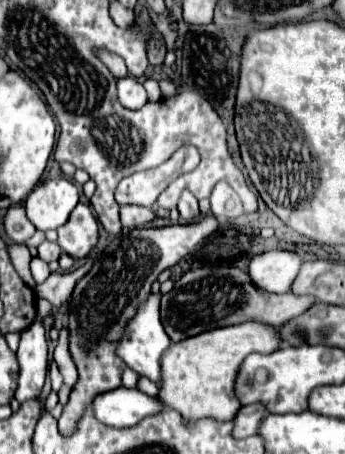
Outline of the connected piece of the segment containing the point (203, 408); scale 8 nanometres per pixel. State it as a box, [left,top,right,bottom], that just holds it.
[158,322,282,422]

